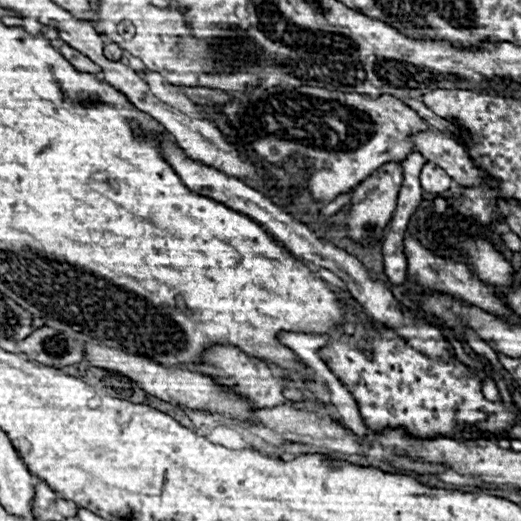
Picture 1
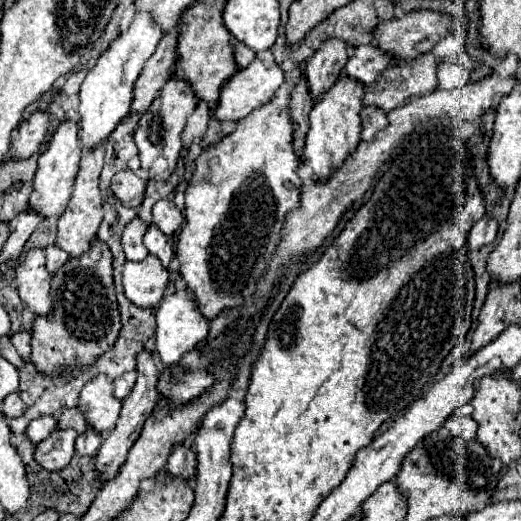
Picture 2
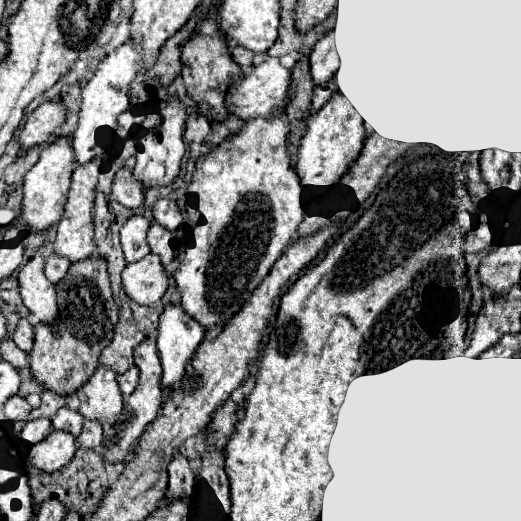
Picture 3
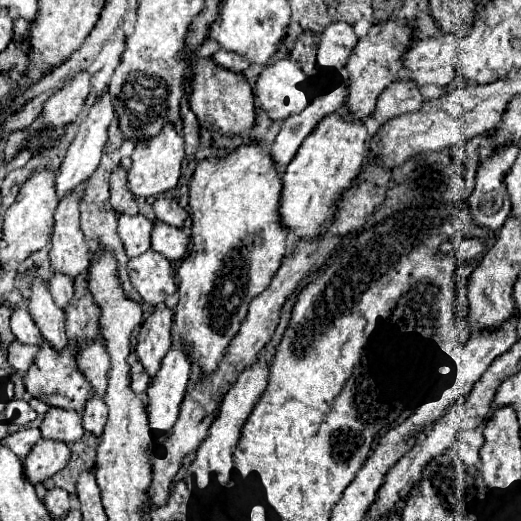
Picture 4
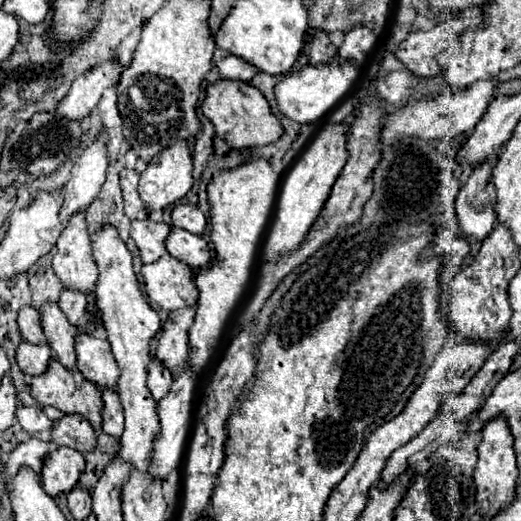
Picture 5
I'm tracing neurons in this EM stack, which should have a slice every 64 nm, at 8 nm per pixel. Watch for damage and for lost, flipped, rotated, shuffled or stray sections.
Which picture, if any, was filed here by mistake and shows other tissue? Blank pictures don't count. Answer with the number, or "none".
1

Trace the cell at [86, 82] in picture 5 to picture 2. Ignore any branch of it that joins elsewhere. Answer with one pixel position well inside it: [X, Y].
[25, 143]

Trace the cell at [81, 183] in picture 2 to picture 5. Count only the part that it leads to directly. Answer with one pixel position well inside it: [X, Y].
[73, 262]

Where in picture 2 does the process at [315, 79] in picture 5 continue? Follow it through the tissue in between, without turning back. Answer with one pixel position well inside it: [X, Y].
[256, 86]

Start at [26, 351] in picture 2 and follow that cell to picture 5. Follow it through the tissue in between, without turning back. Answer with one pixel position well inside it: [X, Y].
[28, 319]

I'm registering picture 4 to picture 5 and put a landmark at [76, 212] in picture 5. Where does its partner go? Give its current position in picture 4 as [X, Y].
[66, 208]

